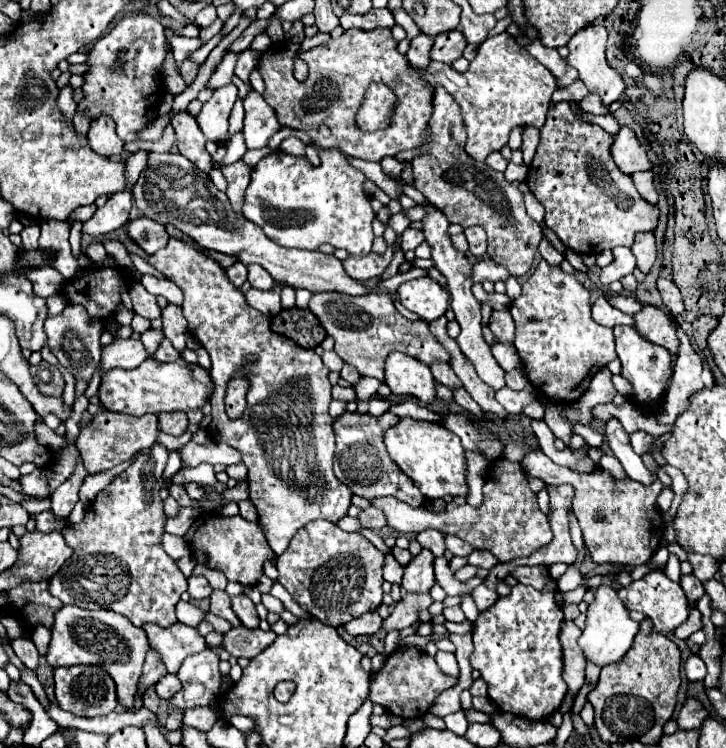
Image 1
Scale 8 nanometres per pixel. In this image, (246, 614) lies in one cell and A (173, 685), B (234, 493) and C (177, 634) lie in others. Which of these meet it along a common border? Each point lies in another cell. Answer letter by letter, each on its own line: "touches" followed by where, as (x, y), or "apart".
A: apart
B: apart
C: apart

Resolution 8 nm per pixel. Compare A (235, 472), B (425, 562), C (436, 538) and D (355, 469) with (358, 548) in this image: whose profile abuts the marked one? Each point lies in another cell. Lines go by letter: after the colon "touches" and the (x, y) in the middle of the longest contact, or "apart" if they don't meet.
A: apart
B: apart
C: apart
D: apart

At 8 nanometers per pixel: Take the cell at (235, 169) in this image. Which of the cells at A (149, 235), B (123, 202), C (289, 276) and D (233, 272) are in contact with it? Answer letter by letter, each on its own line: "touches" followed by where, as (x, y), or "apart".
A: apart
B: apart
C: touches (231, 204)
D: apart

